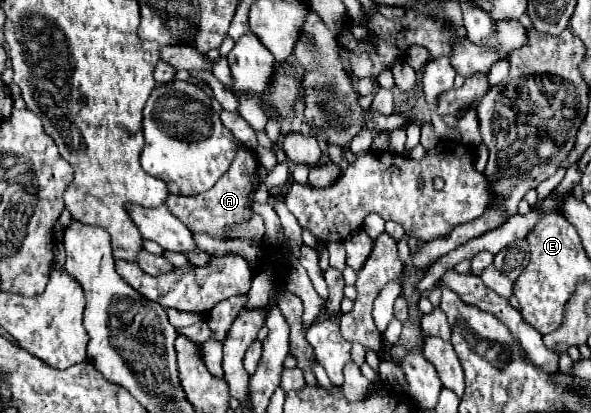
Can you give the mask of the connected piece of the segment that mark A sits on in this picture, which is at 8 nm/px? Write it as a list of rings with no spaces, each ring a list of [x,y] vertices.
[[[235,139],[237,145],[237,155],[231,163],[231,167],[227,169],[227,173],[205,193],[199,195],[171,195],[167,201],[169,211],[181,219],[193,233],[207,233],[211,237],[217,239],[227,239],[225,233],[227,229],[247,223],[253,217],[253,209],[251,205],[255,203],[255,191],[259,189],[259,161],[255,151],[247,149],[247,145],[239,139]]]

